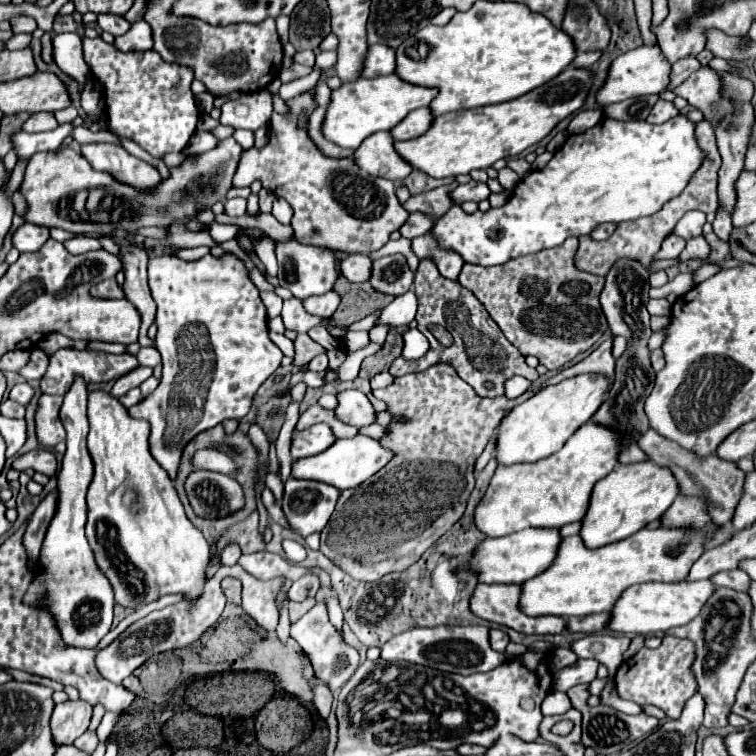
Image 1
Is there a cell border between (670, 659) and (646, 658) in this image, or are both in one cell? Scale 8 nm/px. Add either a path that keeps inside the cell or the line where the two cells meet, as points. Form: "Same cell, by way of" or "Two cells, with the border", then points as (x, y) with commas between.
Same cell, by way of (670, 662), (661, 674)

